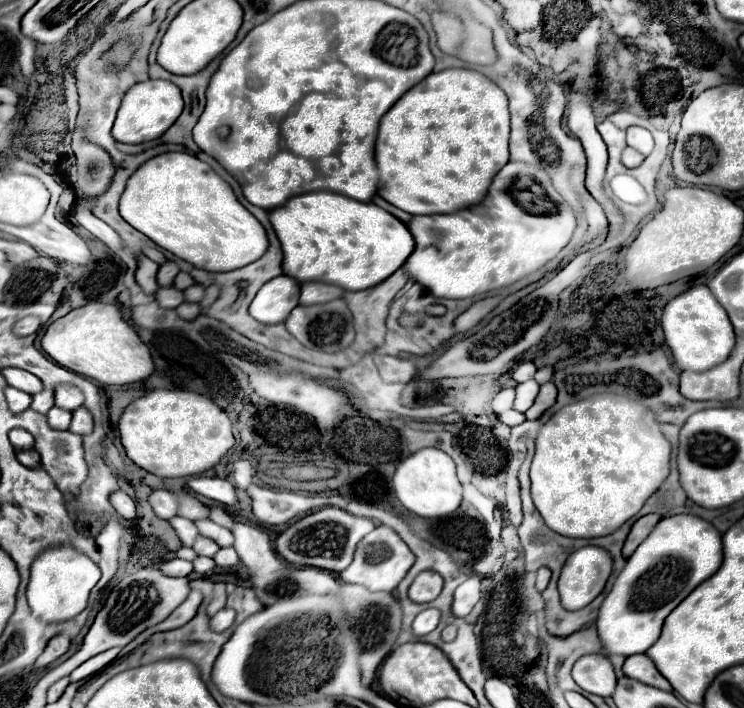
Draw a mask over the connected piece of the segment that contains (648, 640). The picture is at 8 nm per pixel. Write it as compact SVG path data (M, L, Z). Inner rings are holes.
M686 513L662 519L632 553L600 607L596 627L606 651L624 657L646 653L646 649L658 641L664 619L684 601L692 589L718 571L720 563L722 535L712 523Z

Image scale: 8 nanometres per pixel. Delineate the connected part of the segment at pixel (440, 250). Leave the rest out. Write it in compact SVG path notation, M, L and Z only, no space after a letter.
M504 167L494 177L486 203L474 209L460 209L456 213L448 215L416 215L408 223L408 229L416 241L414 253L406 259L402 265L406 275L420 283L428 293L442 299L468 299L474 295L484 295L496 289L504 289L538 269L542 269L548 261L552 261L572 239L576 229L576 217L570 209L570 205L560 205L560 213L556 215L538 215L538 219L532 219L532 215L524 213L506 193L508 185L508 173L504 173Z

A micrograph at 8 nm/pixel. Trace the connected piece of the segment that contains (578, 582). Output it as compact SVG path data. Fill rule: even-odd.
M582 547L574 551L558 579L562 607L578 611L592 603L604 589L612 573L612 555L602 547Z

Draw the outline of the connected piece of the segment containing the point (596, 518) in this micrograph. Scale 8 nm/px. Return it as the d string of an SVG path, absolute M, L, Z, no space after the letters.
M596 393L590 395L586 399L574 401L570 405L564 405L562 409L558 409L550 421L540 429L538 437L536 437L536 453L532 459L532 467L530 467L530 479L532 479L532 499L536 509L540 511L540 515L544 517L544 521L548 523L548 527L560 535L566 537L602 537L602 535L610 535L616 529L620 529L620 525L624 525L630 517L634 517L642 505L648 501L650 495L654 495L658 491L658 487L666 481L668 473L670 473L670 453L672 453L672 445L670 441L664 437L664 433L660 431L660 421L654 417L654 413L640 401L628 397L628 395L620 395L620 393Z

